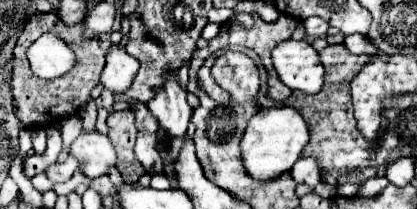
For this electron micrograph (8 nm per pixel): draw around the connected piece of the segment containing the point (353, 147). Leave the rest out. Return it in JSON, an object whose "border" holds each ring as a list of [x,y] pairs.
{"border":[[[336,44],[336,46],[326,46],[320,52],[320,58],[344,58],[344,62],[324,64],[326,80],[318,94],[310,96],[300,90],[294,90],[292,96],[286,100],[288,106],[292,104],[296,110],[300,110],[300,114],[304,114],[304,120],[308,122],[308,128],[310,128],[310,142],[304,148],[302,156],[320,158],[322,180],[334,186],[340,186],[346,182],[358,184],[372,176],[384,176],[384,174],[374,174],[374,166],[368,166],[368,152],[366,154],[360,152],[360,132],[356,130],[356,120],[352,116],[352,102],[348,98],[348,82],[352,80],[352,74],[356,74],[360,66],[368,62],[368,56],[366,54],[354,56],[344,48],[344,44]]]}

